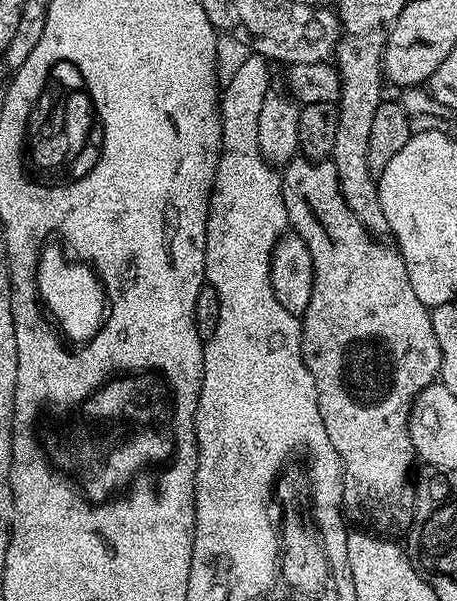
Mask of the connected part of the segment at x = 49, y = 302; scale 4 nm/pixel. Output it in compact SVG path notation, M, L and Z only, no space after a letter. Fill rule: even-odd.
M53 243L44 246L38 257L38 296L44 308L48 312L50 310L57 321L58 330L73 341L81 341L77 343L87 343L93 339L104 324L107 311L104 286L96 272L88 264L85 265L67 261L64 253Z

